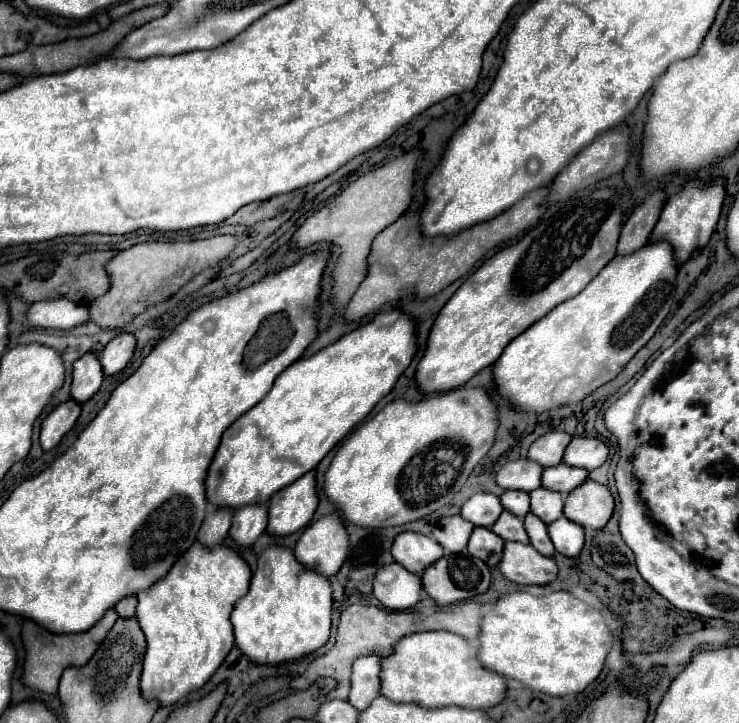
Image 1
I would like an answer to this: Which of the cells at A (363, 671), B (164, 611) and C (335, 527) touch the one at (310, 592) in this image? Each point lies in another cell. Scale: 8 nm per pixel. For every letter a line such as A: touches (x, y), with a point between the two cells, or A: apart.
A: apart
B: touches (234, 607)
C: touches (307, 566)

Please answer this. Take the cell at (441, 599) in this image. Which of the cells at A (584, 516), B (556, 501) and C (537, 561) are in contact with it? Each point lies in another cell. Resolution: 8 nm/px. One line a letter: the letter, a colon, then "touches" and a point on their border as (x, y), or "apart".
A: apart
B: apart
C: apart

